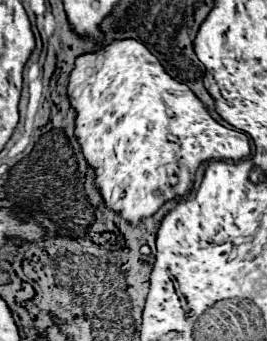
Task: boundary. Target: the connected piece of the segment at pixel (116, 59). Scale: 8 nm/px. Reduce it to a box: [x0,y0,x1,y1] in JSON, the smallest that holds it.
[69,41,251,225]

